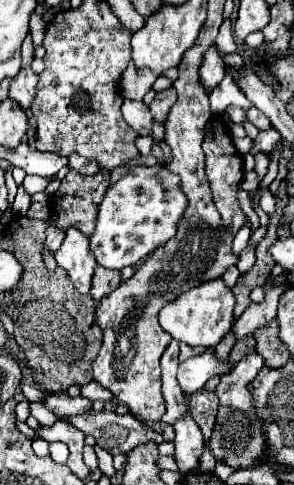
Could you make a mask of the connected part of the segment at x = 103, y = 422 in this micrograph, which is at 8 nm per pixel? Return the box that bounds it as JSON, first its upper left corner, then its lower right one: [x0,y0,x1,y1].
[69,411,163,455]

